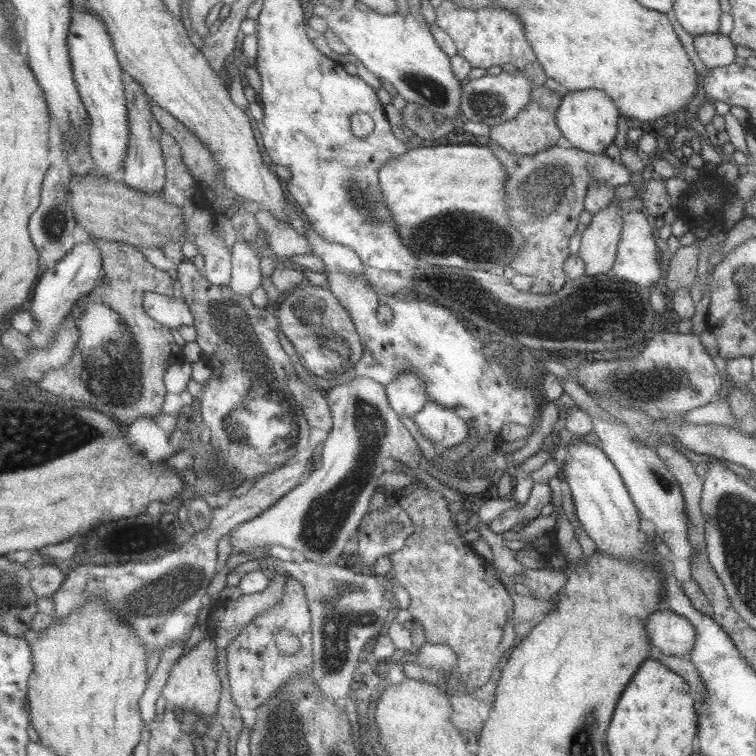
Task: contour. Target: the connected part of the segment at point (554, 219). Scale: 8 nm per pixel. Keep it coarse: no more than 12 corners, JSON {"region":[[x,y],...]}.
{"region":[[486,144],[505,170],[517,275],[563,285],[589,182],[637,183],[619,160]]}

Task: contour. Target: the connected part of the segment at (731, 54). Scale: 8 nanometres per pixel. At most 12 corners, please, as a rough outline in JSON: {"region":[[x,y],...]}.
{"region":[[718,32],[693,35],[707,69],[731,64],[734,44]]}

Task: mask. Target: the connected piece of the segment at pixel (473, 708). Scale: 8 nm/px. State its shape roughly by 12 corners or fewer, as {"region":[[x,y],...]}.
{"region":[[470,694],[451,695],[456,730],[479,733],[485,714]]}

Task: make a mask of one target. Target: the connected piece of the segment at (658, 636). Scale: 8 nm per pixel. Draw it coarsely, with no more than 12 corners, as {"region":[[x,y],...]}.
{"region":[[665,606],[645,623],[653,650],[687,657],[693,626]]}

